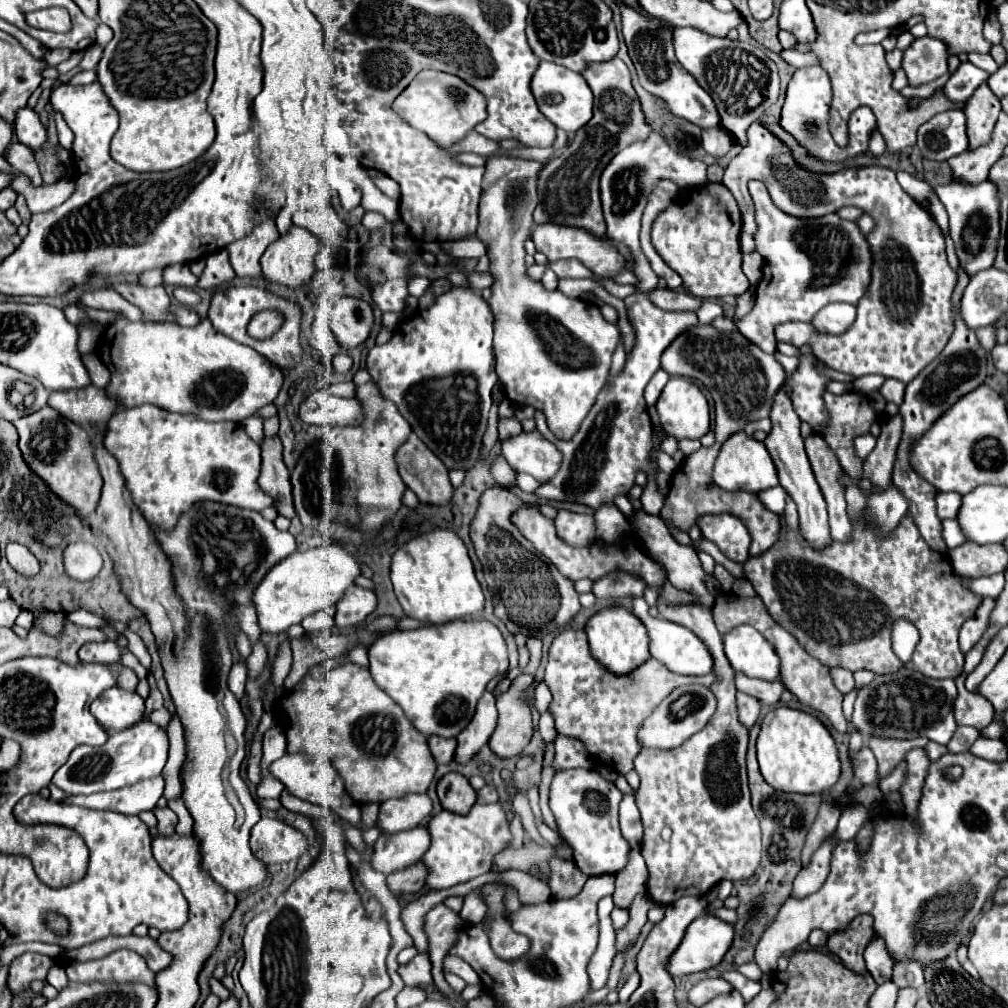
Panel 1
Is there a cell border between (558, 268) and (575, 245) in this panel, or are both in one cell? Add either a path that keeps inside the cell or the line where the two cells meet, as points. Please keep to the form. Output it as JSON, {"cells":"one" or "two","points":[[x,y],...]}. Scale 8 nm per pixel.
{"cells":"two","points":[[548,263],[574,258],[590,269],[594,273],[595,278]]}

